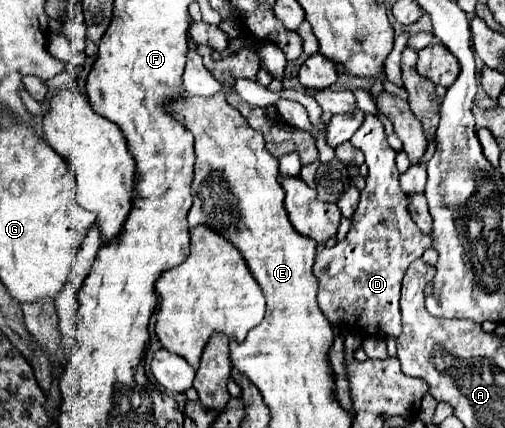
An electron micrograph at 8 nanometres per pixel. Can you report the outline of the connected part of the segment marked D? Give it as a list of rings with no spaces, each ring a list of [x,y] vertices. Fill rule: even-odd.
[[[365,114],[365,120],[363,120],[357,136],[353,136],[353,144],[365,154],[365,164],[369,168],[367,186],[361,190],[361,200],[351,218],[351,230],[347,232],[347,236],[341,242],[337,242],[335,246],[323,248],[315,258],[313,272],[319,278],[319,296],[317,296],[319,308],[331,324],[347,326],[347,328],[377,326],[381,336],[399,338],[401,336],[399,286],[401,286],[405,268],[409,268],[409,264],[413,260],[421,258],[423,252],[433,246],[433,238],[431,238],[431,234],[421,232],[417,228],[417,224],[413,222],[413,218],[409,216],[405,192],[399,186],[399,172],[395,166],[395,150],[387,142],[381,120],[373,114]]]

